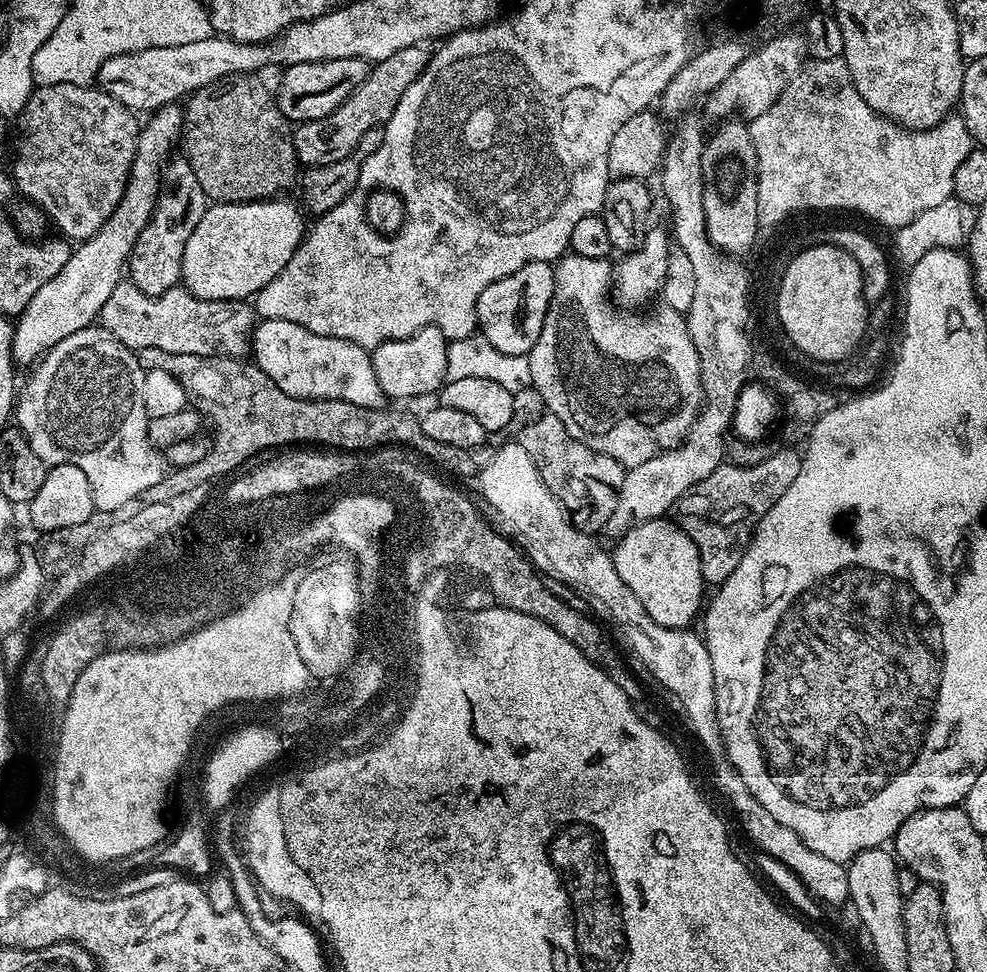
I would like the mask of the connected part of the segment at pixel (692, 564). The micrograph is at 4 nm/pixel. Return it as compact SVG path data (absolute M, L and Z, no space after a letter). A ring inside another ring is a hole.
M668 518L642 520L633 524L615 544L616 549L613 547L610 555L618 578L630 586L638 602L646 606L646 614L650 614L658 626L688 628L691 620L701 615L706 585L700 569L698 546L694 546L679 524Z

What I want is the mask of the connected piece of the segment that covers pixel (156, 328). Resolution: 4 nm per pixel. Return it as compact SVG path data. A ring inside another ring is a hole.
M131 282L114 286L99 323L127 348L157 348L170 354L243 357L250 348L254 308L248 300L203 300L187 288L177 286L161 296L147 296Z

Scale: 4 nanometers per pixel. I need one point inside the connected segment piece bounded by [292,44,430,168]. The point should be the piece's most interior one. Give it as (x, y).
(317, 142)

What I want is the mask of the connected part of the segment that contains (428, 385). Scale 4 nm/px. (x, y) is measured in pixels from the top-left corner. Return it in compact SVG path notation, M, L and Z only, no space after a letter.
M423 328L412 336L387 340L371 349L374 374L378 374L378 386L382 386L385 397L408 400L411 396L428 396L432 391L433 395L445 383L449 343L442 330Z

